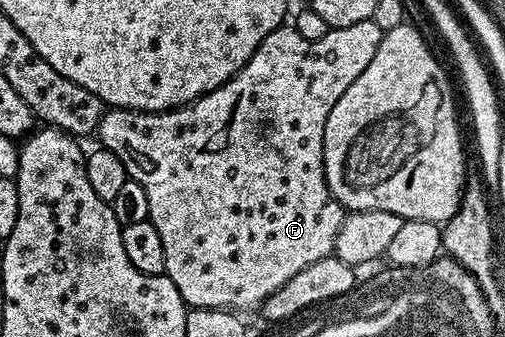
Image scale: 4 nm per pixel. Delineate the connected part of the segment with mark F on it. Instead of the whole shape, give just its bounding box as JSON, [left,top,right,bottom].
[98,19,384,310]

